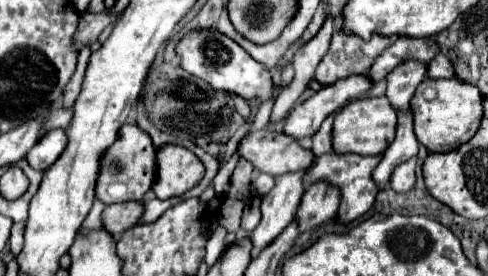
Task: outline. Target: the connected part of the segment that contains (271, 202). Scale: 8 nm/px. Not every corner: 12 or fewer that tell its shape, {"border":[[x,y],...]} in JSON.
{"border":[[302,172],[276,176],[262,196],[262,222],[250,234],[258,256],[296,216]]}

